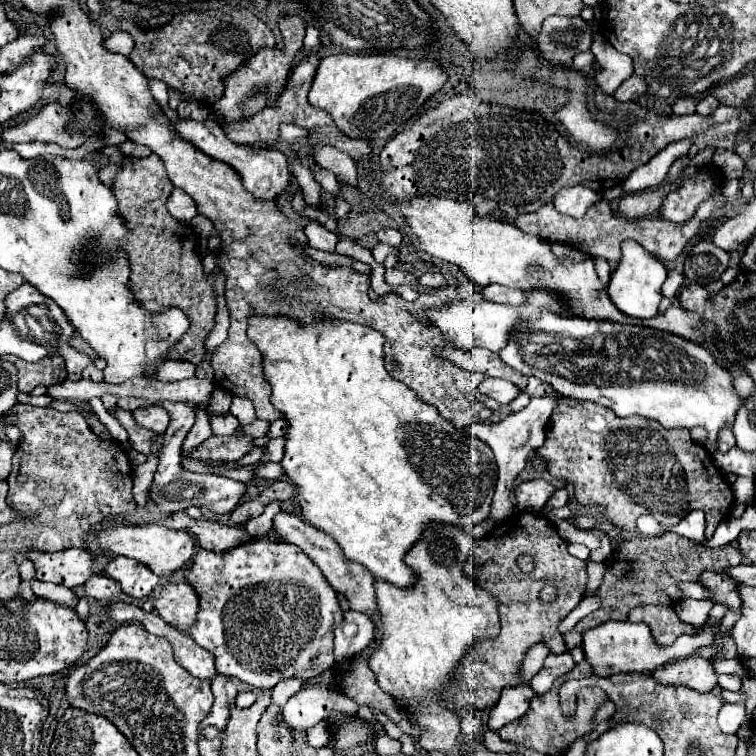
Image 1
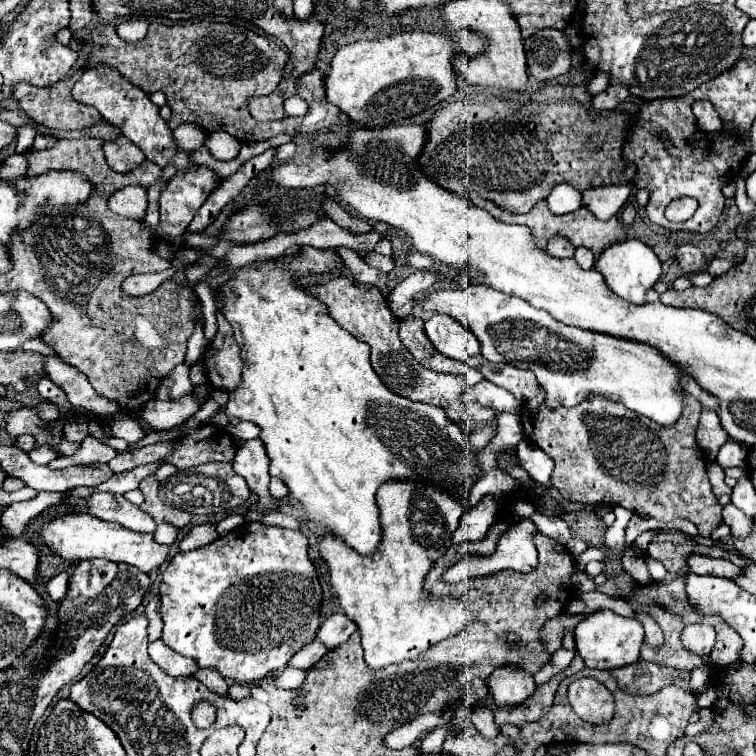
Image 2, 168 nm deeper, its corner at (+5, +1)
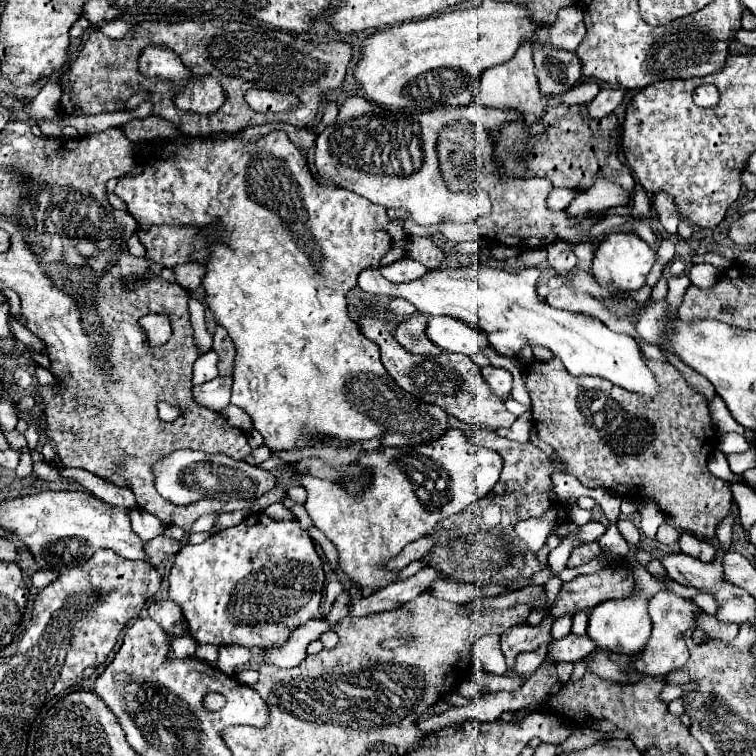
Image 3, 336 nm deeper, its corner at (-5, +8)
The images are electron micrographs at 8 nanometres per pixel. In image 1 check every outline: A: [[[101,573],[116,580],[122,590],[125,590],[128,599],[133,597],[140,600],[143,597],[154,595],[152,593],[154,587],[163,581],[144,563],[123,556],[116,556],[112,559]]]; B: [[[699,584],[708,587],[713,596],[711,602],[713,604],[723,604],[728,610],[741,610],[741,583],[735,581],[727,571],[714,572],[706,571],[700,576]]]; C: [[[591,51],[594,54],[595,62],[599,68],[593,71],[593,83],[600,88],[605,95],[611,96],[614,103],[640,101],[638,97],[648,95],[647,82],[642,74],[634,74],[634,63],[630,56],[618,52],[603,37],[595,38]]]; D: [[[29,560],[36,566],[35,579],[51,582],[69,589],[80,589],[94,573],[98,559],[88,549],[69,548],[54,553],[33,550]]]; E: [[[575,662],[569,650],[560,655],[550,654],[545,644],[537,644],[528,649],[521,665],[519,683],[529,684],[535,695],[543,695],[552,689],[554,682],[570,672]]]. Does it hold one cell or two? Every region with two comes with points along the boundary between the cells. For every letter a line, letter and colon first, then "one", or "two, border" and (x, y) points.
A: one
B: one
C: two, border (633, 74), (628, 76), (615, 89), (612, 96)
D: one
E: two, border (550, 655), (544, 659), (541, 667), (529, 680), (529, 683)

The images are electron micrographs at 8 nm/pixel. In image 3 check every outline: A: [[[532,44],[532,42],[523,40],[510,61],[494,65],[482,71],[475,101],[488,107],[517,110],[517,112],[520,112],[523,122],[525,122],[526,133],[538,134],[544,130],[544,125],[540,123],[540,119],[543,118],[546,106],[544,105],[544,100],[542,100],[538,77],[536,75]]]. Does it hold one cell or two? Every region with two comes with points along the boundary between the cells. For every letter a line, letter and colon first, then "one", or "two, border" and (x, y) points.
A: one

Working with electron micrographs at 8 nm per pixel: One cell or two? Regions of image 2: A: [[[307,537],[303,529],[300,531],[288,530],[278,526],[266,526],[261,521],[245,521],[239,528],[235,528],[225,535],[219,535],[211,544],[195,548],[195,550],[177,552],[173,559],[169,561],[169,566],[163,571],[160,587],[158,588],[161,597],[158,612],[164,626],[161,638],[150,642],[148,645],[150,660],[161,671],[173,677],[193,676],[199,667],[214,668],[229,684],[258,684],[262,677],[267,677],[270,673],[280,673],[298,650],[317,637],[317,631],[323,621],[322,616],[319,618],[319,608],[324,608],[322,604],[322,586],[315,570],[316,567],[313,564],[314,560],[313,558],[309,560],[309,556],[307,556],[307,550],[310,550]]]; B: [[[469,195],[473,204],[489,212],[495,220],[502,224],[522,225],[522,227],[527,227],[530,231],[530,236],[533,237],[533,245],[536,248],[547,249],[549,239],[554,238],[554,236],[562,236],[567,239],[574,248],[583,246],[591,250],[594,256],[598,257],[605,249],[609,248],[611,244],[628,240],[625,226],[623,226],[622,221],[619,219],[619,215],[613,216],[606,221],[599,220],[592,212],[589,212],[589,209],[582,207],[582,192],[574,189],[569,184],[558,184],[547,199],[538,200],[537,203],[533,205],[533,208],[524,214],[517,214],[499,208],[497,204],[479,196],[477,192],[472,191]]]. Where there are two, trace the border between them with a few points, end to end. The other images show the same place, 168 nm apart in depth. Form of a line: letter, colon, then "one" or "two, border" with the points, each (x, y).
A: two, border (160, 639), (175, 651), (191, 658), (199, 666)
B: two, border (546, 199), (548, 209), (556, 214), (567, 213), (581, 207)

